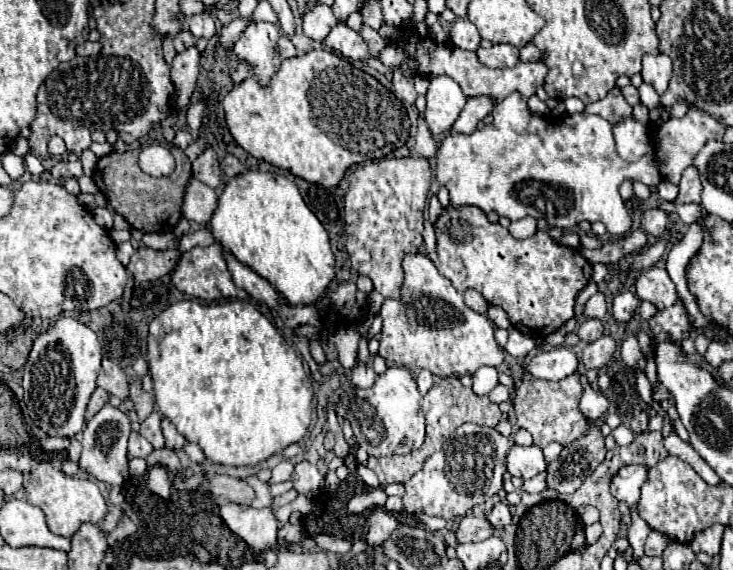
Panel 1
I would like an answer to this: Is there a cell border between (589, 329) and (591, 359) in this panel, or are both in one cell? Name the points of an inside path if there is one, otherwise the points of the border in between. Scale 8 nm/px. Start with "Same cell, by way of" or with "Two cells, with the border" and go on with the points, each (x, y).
Two cells, with the border (584, 345), (591, 344), (592, 342), (599, 340), (603, 335), (605, 335)

